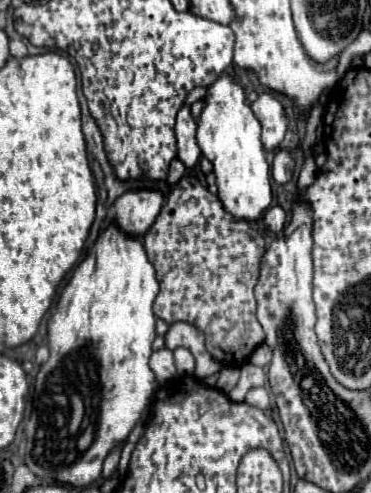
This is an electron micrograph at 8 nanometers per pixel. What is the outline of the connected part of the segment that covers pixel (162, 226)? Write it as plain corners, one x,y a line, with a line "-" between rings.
186,174
178,186
170,190
162,212
144,236
144,250
156,270
156,280
160,284
160,292
154,300
154,314
168,324
178,320
194,324
206,334
208,352
224,366
234,366
236,356
250,356
254,348
264,342
262,326
254,316
254,286
258,282
258,268
264,248
264,238
254,228
250,228
246,220
232,218
216,194

